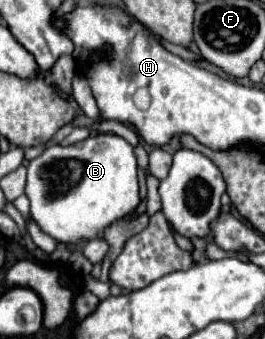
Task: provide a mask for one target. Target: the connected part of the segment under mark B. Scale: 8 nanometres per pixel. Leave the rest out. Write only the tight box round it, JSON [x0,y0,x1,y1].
[26,133,140,245]

